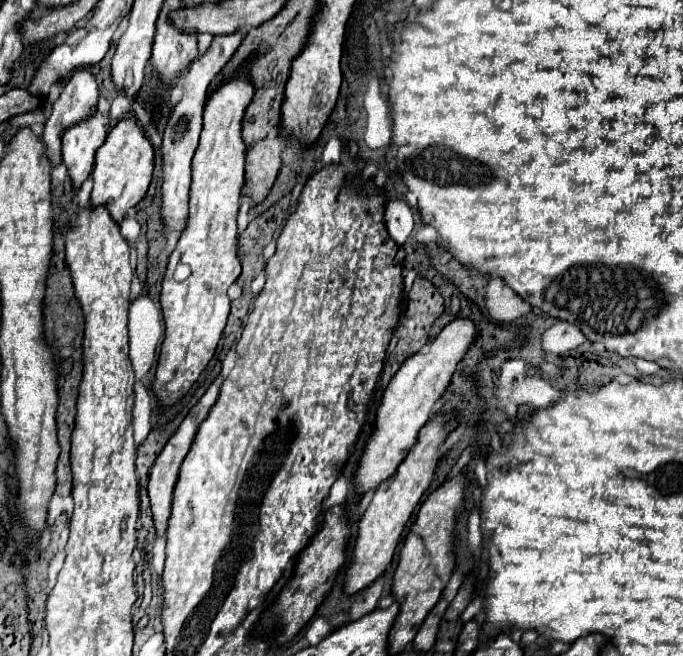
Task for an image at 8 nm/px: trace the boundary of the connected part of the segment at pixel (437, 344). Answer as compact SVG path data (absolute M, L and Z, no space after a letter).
M458 315L452 319L442 333L422 351L408 357L404 365L398 369L394 379L384 391L382 405L378 409L378 421L372 437L368 439L368 445L364 449L364 455L360 457L360 467L356 473L356 489L358 493L366 493L374 489L378 483L384 481L384 477L392 475L402 457L414 447L418 441L418 433L428 421L436 401L450 385L450 379L458 367L458 363L464 359L466 351L474 343L476 337L476 323L468 317Z

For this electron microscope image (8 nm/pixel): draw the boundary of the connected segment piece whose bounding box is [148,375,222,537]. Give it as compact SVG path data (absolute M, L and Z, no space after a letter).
M218 375L212 385L206 389L206 393L200 397L200 401L194 405L194 409L190 409L190 413L184 417L182 425L176 429L176 433L168 439L168 443L164 445L162 453L156 457L152 469L150 469L150 483L148 483L148 495L150 495L150 503L152 503L152 513L154 513L154 525L156 525L156 531L158 531L158 537L162 537L166 533L166 527L168 527L168 517L170 517L170 509L172 509L172 493L174 493L174 487L176 487L176 481L178 481L178 471L180 471L180 465L186 457L186 453L190 451L190 445L194 441L194 435L198 431L198 425L206 419L208 411L212 409L216 397L218 397L218 389L222 385L222 377Z

